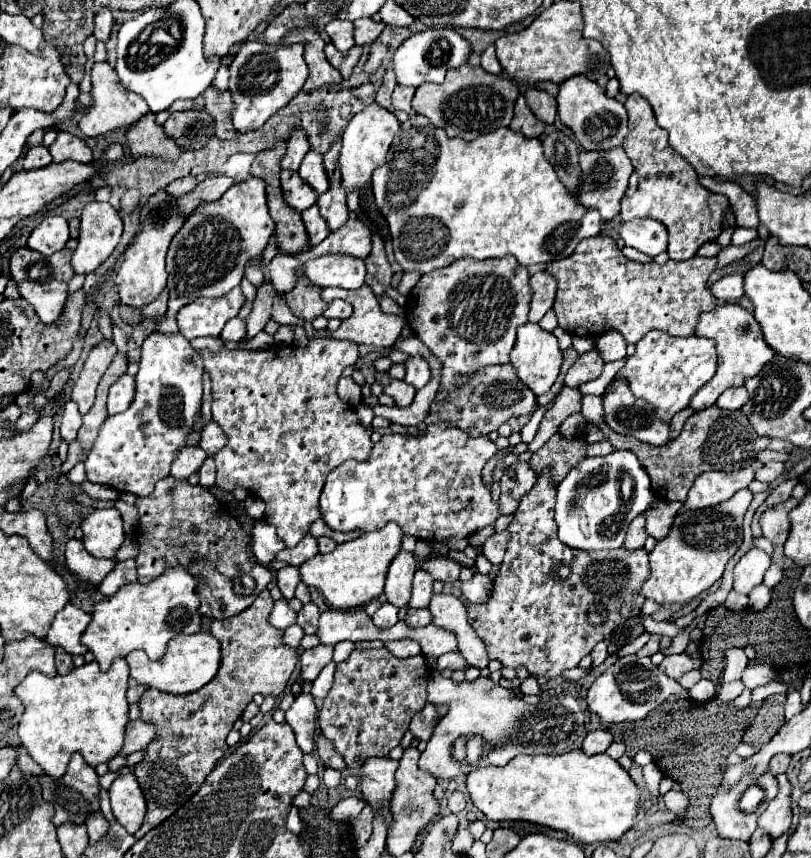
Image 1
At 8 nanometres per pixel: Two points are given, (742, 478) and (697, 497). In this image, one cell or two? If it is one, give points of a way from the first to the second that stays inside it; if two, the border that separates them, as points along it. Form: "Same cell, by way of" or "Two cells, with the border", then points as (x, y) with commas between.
Same cell, by way of (714, 497), (698, 504)

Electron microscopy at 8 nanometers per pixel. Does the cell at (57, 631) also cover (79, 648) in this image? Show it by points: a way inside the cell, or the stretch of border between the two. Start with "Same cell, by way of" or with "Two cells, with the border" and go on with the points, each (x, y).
Same cell, by way of (76, 649)

